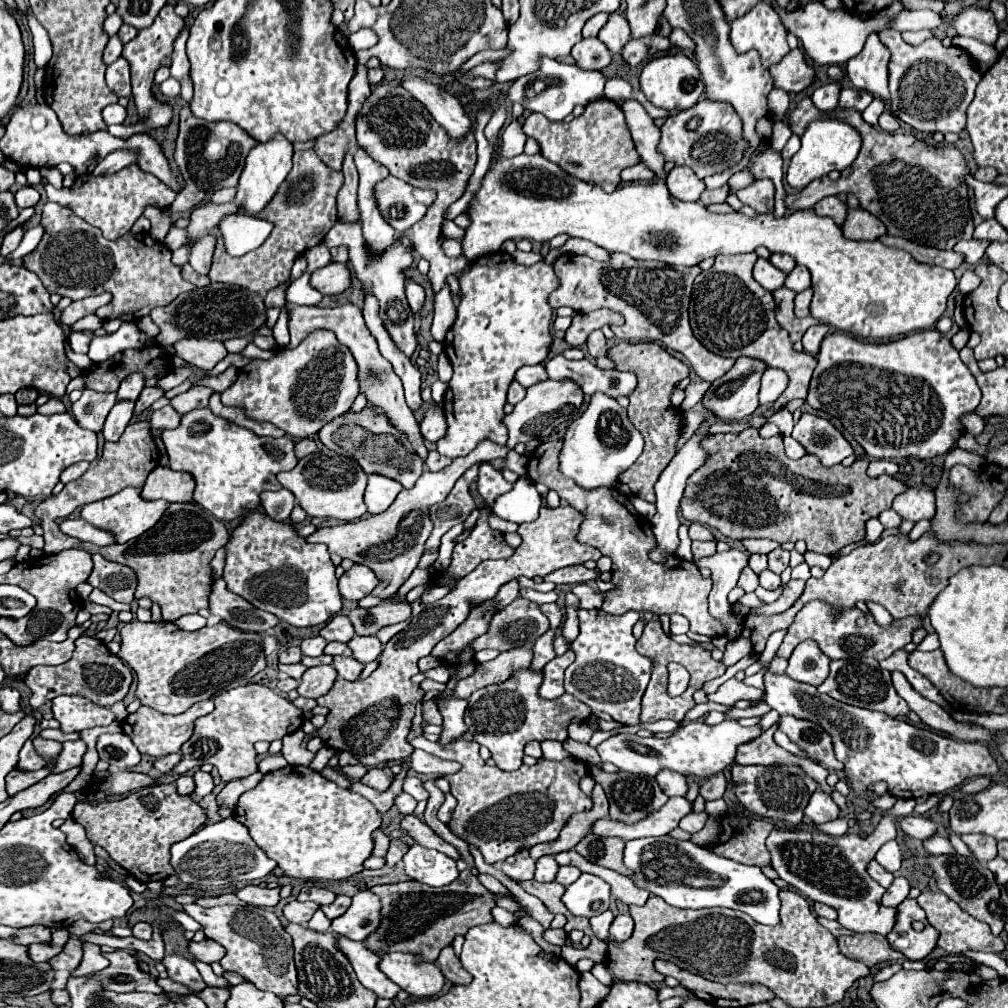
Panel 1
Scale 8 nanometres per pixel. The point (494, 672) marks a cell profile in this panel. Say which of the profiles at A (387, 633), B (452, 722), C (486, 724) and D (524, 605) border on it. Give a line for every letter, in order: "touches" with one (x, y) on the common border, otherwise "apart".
A: apart
B: touches (459, 698)
C: touches (496, 683)
D: touches (515, 647)

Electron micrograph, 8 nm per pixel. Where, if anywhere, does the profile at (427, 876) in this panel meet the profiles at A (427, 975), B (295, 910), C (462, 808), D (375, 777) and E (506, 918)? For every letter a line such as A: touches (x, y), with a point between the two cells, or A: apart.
A: apart
B: apart
C: apart
D: apart
E: apart

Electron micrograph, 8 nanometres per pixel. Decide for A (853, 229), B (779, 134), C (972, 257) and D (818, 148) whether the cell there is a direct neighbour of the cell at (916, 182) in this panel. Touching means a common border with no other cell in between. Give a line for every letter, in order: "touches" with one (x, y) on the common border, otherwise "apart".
A: touches (874, 217)
B: touches (789, 127)
C: touches (961, 239)
D: touches (848, 125)

